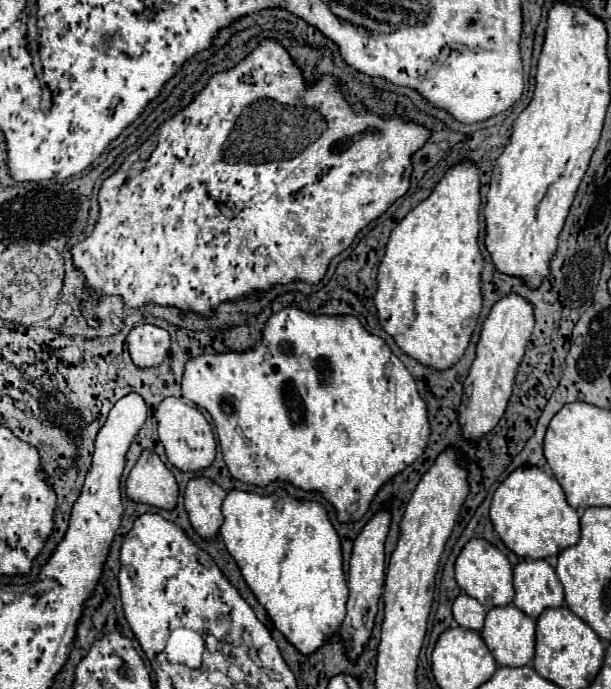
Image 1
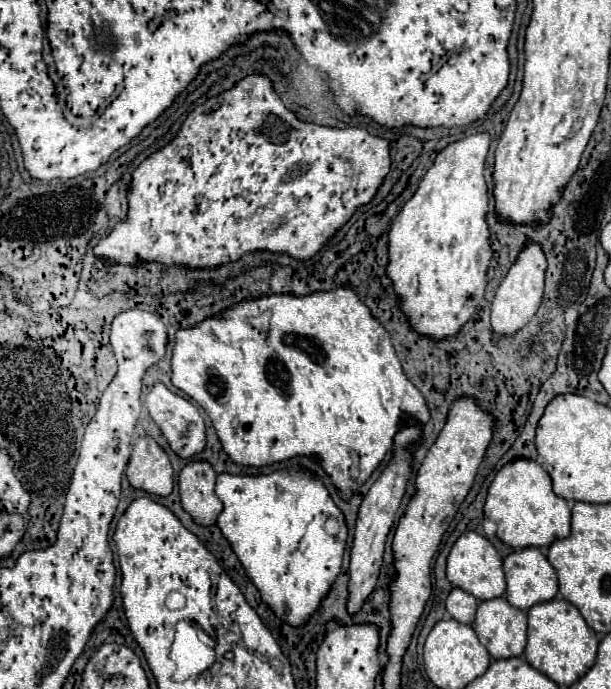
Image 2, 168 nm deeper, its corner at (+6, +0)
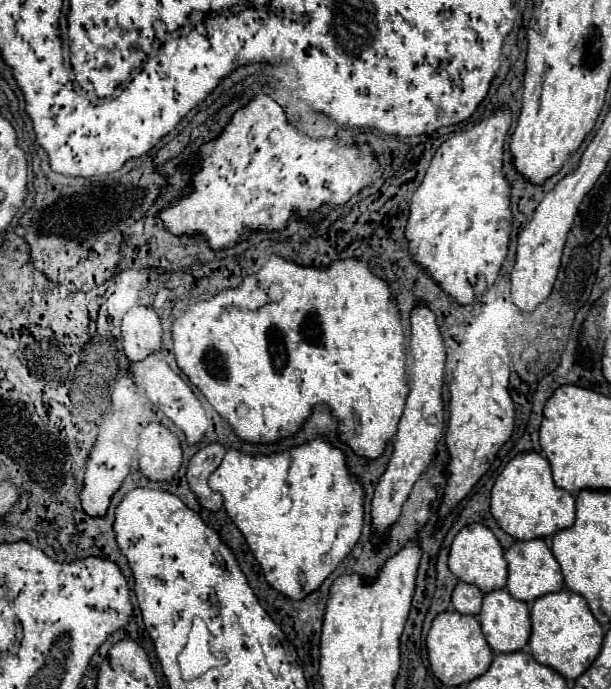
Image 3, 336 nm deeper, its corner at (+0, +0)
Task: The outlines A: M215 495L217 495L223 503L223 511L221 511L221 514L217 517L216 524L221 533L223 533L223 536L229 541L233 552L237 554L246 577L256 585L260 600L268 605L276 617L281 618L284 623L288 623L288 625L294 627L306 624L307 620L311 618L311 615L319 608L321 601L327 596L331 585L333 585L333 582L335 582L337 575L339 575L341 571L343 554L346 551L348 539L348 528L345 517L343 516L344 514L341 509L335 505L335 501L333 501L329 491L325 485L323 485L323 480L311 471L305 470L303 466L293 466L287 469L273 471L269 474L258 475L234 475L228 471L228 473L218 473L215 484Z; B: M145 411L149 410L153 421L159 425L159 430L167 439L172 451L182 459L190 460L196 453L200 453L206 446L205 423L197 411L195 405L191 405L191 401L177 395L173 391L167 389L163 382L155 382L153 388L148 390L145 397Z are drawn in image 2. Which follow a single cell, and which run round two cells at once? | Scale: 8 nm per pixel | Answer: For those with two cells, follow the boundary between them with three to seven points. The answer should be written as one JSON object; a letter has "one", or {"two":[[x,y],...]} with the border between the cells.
{"A":"one","B":"one"}

